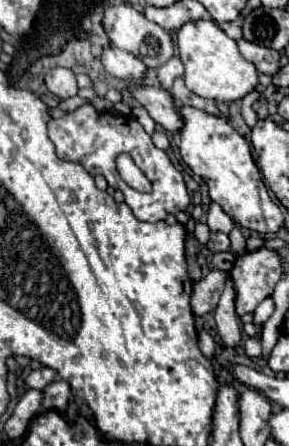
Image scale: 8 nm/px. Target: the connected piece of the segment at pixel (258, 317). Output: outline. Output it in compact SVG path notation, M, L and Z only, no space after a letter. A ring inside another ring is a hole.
M267 297L257 309L255 309L255 313L253 313L253 323L255 325L259 325L259 331L253 335L255 339L261 339L261 331L263 331L263 323L271 317L271 313L273 313L273 299L271 297Z

